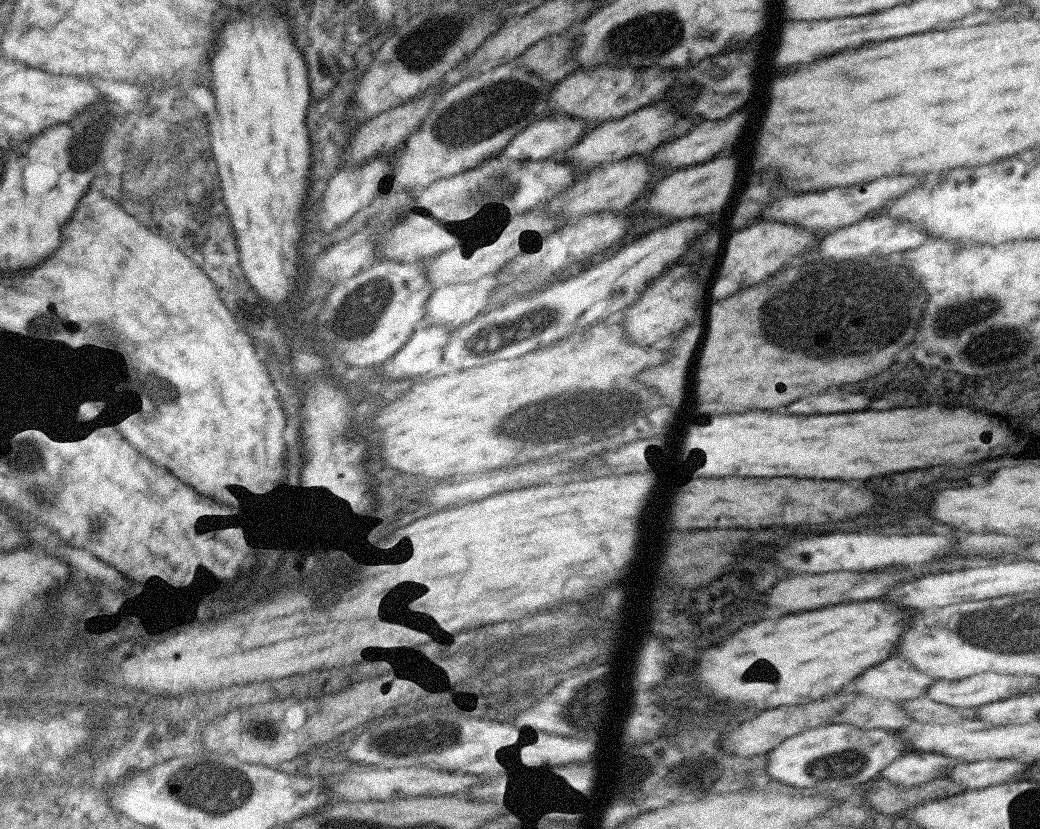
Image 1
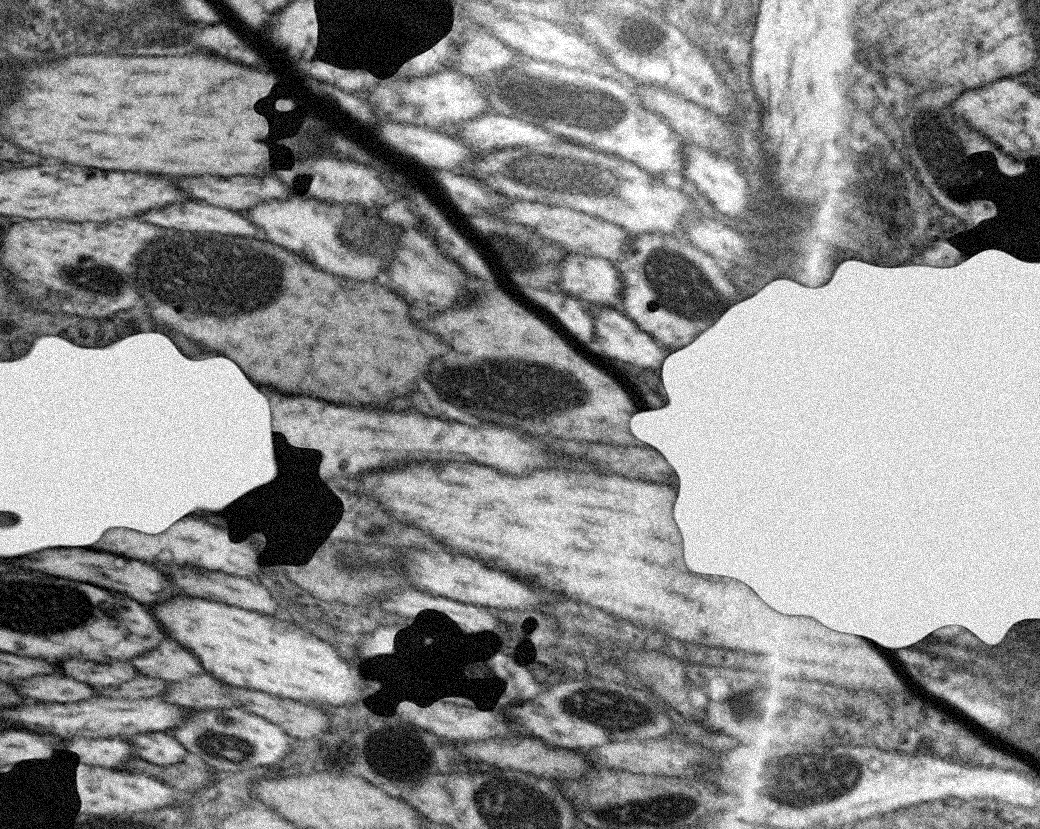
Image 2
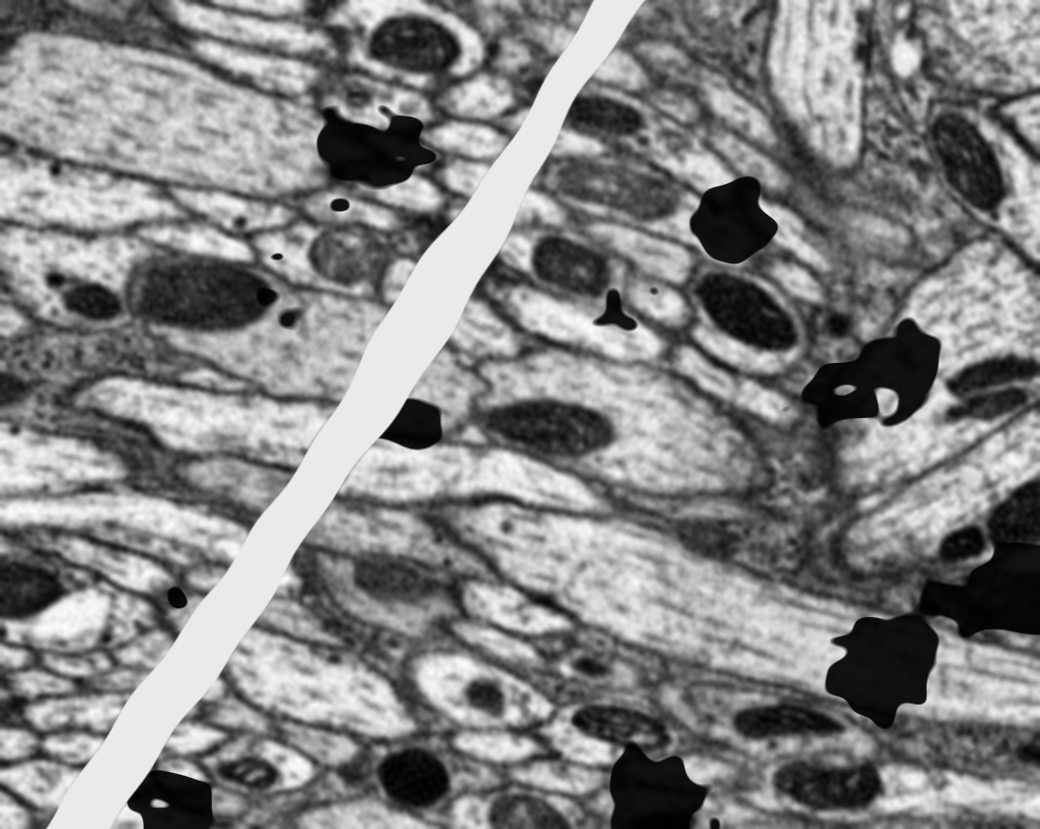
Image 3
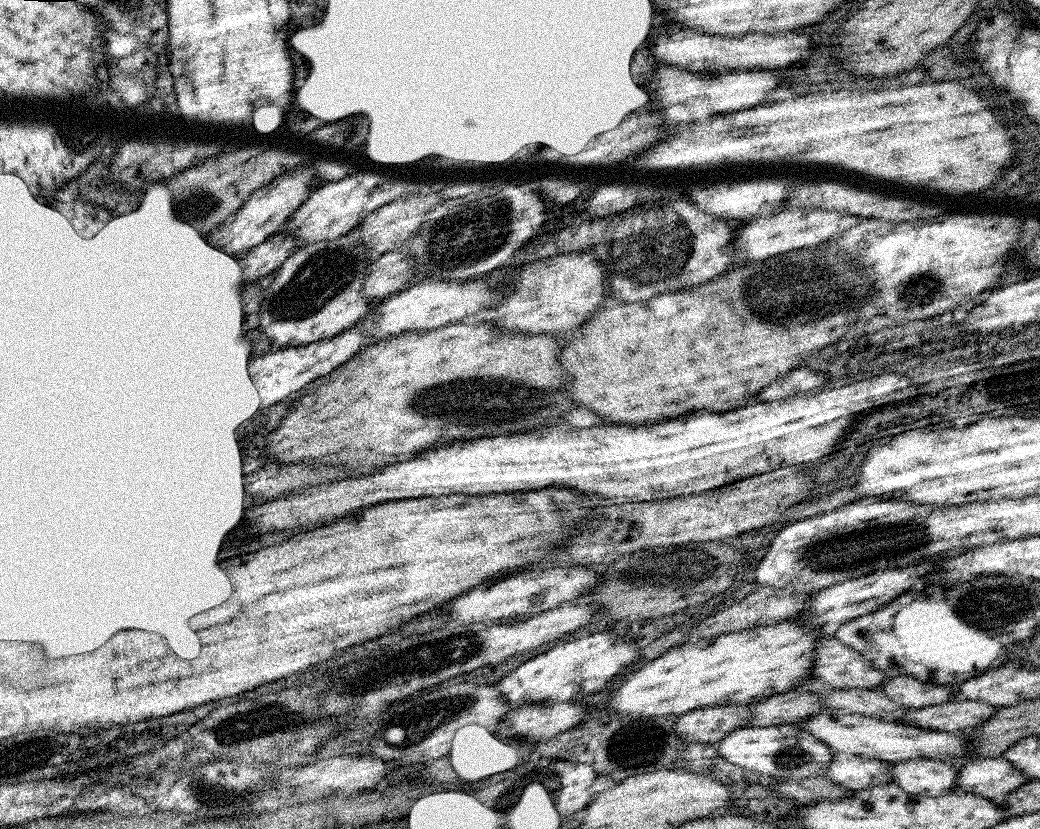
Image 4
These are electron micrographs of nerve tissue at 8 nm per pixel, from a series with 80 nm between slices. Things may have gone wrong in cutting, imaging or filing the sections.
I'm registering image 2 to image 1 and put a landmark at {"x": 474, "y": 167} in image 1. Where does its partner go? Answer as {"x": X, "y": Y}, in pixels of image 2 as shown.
{"x": 566, "y": 148}

